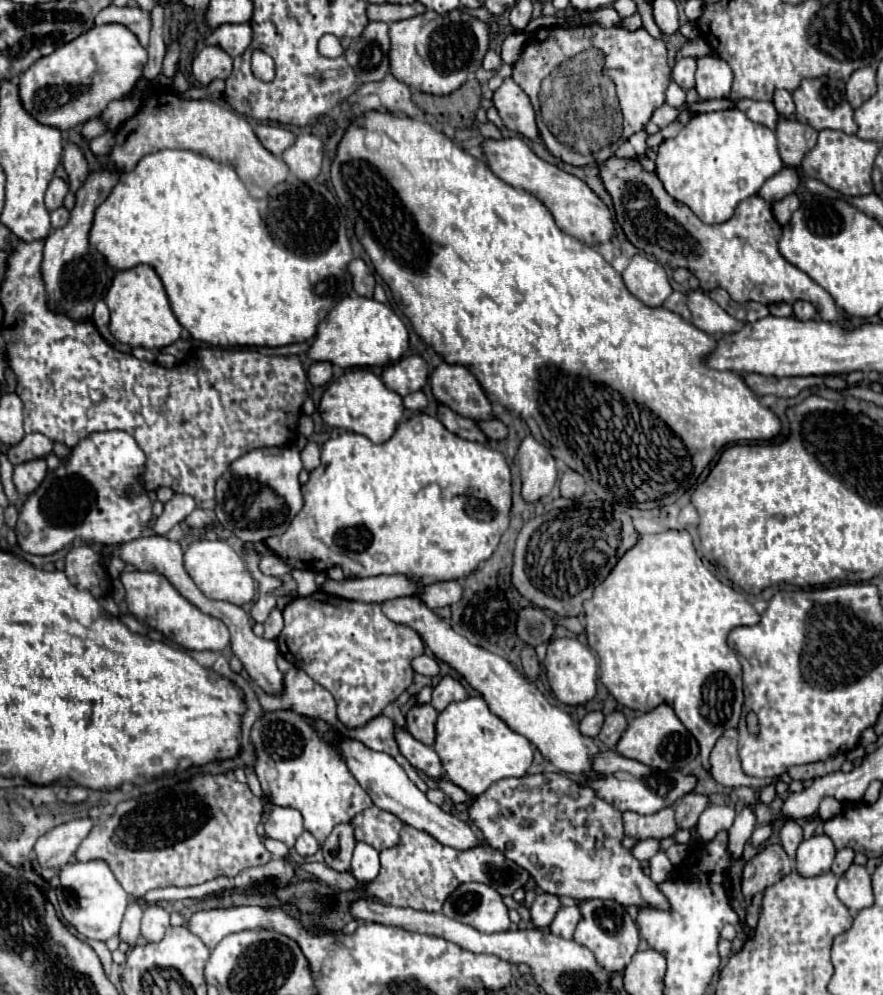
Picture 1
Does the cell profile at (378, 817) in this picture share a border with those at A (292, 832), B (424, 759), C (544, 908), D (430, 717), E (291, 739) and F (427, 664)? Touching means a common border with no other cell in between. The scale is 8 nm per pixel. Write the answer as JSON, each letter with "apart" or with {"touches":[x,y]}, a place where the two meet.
{"A":"apart","B":"apart","C":"apart","D":"apart","E":{"touches":[360,812]},"F":"apart"}

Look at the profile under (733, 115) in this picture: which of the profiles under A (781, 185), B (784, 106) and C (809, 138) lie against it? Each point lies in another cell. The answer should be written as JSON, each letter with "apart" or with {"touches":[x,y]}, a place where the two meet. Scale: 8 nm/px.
{"A":{"touches":[769,178]},"B":"apart","C":{"touches":[777,148]}}

